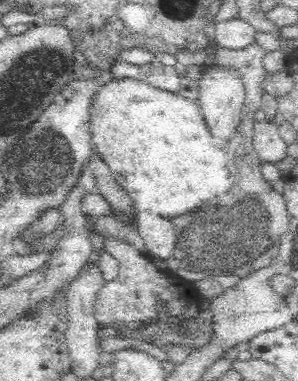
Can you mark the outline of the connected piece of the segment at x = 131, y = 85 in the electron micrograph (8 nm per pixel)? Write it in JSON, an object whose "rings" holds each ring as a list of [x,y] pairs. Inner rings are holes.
{"rings":[[[115,78],[110,82],[105,82],[105,84],[93,92],[93,95],[89,98],[89,110],[87,113],[89,113],[89,124],[93,126],[93,144],[95,144],[97,152],[99,152],[97,156],[107,165],[111,175],[113,175],[113,180],[126,193],[135,208],[137,208],[137,218],[139,218],[141,212],[149,212],[149,214],[169,219],[171,216],[183,214],[187,210],[194,210],[195,206],[199,206],[203,200],[209,200],[211,196],[219,196],[219,194],[223,194],[229,188],[229,177],[227,177],[227,169],[225,169],[226,151],[221,149],[219,142],[211,139],[209,129],[207,129],[207,125],[203,121],[196,101],[187,100],[179,96],[178,93],[155,88],[136,78]]]}

